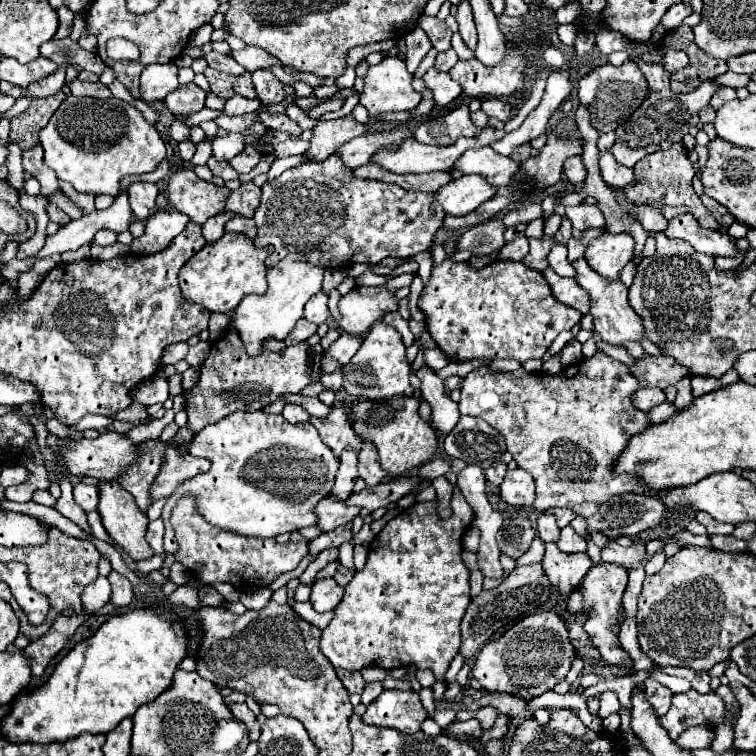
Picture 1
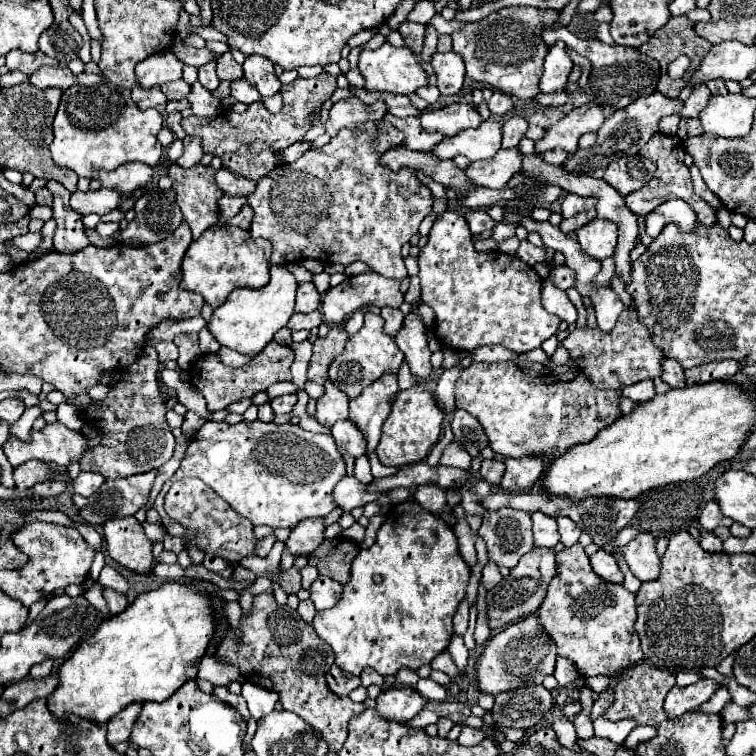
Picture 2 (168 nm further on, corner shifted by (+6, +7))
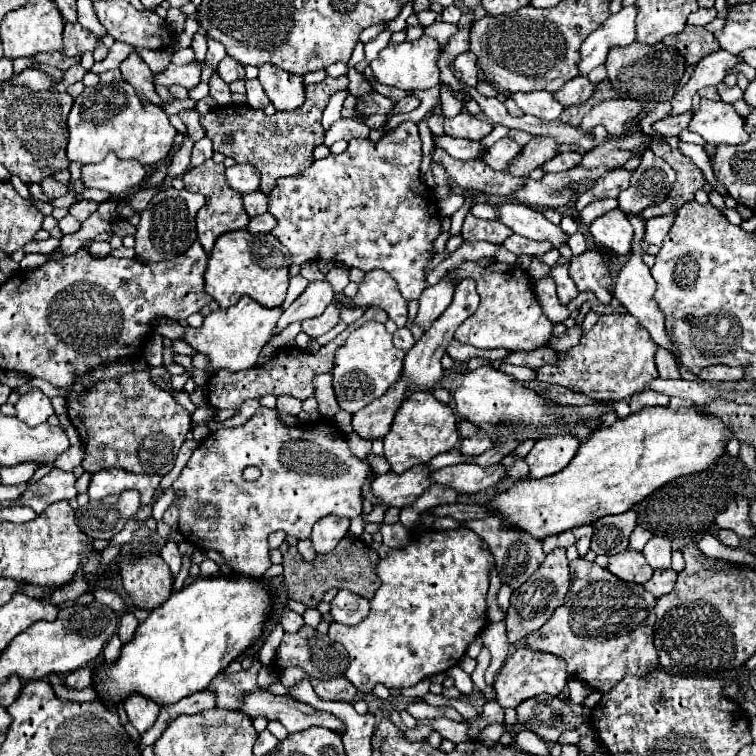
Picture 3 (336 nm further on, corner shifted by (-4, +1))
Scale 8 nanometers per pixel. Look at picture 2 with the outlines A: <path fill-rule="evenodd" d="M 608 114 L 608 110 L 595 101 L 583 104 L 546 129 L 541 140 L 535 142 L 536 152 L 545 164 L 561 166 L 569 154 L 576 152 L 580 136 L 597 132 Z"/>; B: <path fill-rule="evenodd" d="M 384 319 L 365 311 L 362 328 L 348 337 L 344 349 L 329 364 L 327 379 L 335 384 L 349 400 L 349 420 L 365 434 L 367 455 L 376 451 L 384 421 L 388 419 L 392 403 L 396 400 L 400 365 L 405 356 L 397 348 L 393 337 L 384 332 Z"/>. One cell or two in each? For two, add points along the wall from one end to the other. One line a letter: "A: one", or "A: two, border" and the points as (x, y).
A: two, border (569, 153), (561, 147), (555, 147), (541, 155)
B: two, border (396, 373), (386, 371), (366, 385), (356, 397), (349, 401)

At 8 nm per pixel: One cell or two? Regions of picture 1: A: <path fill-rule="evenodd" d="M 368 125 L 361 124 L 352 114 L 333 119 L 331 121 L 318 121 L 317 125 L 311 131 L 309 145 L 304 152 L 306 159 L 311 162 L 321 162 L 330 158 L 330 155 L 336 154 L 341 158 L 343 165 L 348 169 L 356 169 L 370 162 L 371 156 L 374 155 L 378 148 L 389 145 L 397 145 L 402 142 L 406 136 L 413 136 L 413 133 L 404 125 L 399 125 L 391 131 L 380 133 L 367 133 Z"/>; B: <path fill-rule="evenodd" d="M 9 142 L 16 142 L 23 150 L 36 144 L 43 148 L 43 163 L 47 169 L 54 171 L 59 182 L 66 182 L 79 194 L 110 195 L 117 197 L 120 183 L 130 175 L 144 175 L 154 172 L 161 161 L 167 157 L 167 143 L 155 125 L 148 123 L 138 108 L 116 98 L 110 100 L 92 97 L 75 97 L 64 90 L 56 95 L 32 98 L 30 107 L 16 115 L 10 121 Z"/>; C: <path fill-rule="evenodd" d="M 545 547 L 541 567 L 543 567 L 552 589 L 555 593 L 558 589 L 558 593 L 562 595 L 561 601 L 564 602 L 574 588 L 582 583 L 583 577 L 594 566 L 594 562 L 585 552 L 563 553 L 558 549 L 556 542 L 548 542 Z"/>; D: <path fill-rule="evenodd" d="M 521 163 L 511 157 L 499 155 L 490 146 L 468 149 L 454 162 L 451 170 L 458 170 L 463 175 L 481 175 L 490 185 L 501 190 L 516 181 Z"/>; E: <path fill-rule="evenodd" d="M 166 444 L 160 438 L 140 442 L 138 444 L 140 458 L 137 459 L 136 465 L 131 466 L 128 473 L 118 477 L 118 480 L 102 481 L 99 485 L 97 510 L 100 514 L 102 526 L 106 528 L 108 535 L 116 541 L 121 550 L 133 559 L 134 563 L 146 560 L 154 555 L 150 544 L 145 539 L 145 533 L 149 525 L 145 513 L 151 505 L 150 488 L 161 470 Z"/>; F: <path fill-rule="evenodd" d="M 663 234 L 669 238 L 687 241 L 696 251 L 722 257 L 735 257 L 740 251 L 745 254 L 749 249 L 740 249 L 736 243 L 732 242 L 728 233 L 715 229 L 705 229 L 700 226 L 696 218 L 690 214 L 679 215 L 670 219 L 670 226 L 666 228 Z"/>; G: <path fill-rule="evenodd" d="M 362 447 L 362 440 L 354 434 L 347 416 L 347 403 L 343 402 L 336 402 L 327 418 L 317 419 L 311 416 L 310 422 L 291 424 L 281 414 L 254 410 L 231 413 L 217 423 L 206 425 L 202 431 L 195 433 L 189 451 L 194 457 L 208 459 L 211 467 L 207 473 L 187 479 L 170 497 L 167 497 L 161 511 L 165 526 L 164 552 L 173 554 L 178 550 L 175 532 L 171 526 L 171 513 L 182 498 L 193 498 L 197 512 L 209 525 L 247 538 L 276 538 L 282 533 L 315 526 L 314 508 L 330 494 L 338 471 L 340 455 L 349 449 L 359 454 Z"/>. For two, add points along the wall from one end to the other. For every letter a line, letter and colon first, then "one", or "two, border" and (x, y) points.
A: two, border (366, 133), (354, 136), (342, 143), (334, 151), (335, 153)
B: two, border (67, 93), (46, 124), (38, 132), (39, 143)
C: one
D: one
E: two, border (118, 480), (133, 497), (138, 508), (144, 513)
F: one
G: two, border (308, 422), (315, 428), (322, 442), (338, 458)

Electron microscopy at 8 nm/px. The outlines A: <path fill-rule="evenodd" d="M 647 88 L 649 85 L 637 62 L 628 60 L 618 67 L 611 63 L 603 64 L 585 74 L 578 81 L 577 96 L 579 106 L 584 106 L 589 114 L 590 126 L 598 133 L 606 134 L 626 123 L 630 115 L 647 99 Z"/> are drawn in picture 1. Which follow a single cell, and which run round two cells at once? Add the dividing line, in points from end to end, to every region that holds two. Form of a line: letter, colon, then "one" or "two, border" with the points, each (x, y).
A: one

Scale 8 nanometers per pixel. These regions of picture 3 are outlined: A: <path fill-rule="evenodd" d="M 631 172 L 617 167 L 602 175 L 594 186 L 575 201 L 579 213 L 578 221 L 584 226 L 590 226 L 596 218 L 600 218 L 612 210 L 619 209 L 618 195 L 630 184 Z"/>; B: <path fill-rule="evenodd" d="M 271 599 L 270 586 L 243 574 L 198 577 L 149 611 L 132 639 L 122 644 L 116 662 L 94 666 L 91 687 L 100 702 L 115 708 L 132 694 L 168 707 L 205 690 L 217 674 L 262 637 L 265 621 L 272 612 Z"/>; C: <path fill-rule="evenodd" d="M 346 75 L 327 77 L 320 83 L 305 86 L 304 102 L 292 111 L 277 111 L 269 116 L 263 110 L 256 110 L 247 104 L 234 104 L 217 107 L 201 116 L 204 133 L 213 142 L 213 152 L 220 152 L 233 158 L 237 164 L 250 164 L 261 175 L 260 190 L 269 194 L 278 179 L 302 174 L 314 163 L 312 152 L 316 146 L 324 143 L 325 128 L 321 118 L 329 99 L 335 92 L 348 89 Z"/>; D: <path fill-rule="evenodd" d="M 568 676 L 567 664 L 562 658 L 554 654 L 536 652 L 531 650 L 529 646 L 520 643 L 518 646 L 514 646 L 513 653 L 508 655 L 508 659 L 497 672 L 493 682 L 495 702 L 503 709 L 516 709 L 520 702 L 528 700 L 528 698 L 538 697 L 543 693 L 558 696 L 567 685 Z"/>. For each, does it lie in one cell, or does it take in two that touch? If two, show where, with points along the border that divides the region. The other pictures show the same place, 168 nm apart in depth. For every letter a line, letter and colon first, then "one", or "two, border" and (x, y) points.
A: two, border (616, 198), (605, 197), (592, 201), (579, 213)
B: one
C: one
D: one

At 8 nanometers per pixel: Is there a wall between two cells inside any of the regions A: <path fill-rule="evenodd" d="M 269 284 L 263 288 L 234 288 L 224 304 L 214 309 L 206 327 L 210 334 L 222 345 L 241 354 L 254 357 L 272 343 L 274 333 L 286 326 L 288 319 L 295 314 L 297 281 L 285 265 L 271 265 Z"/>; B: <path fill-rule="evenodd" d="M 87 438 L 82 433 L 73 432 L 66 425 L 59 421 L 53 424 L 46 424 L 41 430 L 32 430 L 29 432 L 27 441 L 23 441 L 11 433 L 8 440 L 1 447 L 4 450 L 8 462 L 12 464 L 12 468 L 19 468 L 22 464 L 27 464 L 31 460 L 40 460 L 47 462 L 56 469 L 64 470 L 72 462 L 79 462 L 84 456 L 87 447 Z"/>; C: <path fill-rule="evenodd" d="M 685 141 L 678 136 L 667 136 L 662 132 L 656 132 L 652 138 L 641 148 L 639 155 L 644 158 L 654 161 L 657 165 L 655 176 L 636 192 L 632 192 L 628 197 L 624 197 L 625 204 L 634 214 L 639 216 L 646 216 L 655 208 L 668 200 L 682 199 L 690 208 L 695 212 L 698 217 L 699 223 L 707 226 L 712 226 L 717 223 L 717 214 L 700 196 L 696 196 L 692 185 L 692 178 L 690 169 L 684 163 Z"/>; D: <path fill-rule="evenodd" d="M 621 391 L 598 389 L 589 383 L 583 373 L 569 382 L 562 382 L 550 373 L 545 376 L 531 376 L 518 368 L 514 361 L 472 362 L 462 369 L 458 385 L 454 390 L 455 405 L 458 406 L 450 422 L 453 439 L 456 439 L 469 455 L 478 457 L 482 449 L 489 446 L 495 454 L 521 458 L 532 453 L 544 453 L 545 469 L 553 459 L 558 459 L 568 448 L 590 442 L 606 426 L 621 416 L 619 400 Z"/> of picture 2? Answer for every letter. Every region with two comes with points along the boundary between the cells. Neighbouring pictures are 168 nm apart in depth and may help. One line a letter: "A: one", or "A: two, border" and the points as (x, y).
A: one
B: one
C: one
D: two, border (458, 408), (466, 411), (477, 421), (488, 445)

